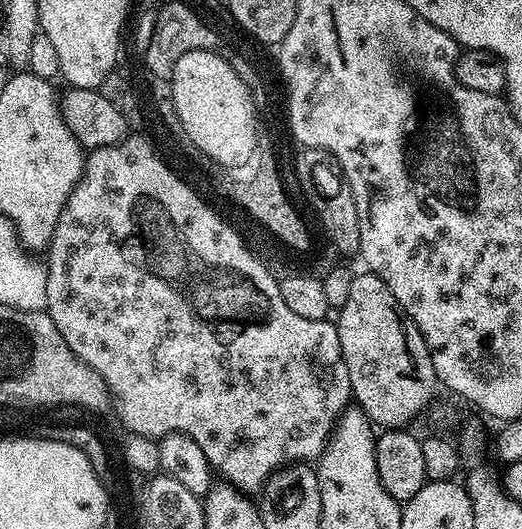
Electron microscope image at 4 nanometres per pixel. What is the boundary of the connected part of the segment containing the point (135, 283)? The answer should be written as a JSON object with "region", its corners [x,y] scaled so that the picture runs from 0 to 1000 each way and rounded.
{"region":[[[257,251],[226,272],[184,280],[163,295],[153,342],[126,376],[84,488],[84,586],[100,599],[107,622],[115,622],[115,637],[130,660],[138,660],[153,682],[169,688],[195,715],[215,749],[215,777],[226,783],[228,796],[243,807],[249,822],[272,822],[297,834],[330,819],[368,826],[368,834],[391,849],[391,864],[404,885],[416,896],[420,890],[431,911],[473,940],[485,938],[485,928],[500,930],[525,892],[557,877],[584,877],[617,866],[617,853],[640,817],[648,790],[674,762],[667,690],[659,690],[646,616],[625,603],[590,607],[590,599],[567,599],[567,592],[544,577],[544,561],[536,561],[533,544],[534,529],[517,522],[515,503],[479,490],[479,482],[458,469],[448,442],[416,416],[400,412],[395,395],[385,393],[377,378],[360,372],[341,340],[303,308],[285,263]]]}

